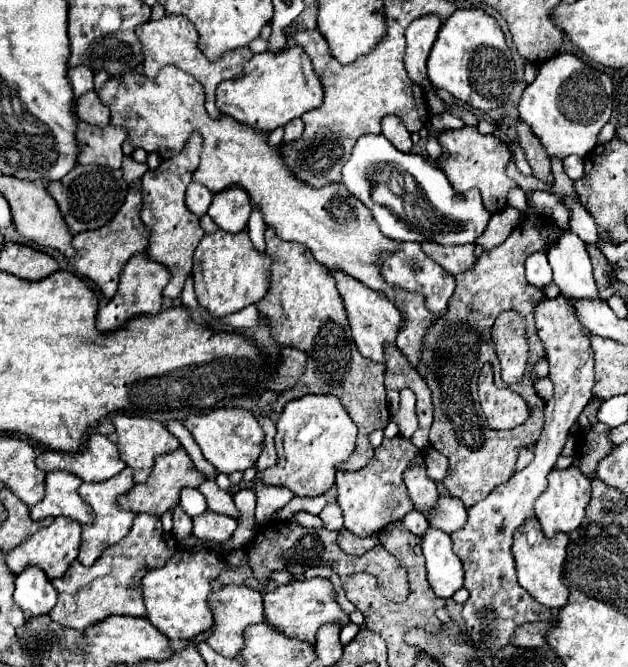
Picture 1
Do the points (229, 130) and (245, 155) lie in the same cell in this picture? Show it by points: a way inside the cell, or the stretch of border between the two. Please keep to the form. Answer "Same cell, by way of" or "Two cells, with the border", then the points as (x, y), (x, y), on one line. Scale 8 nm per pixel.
Same cell, by way of (248, 146)

